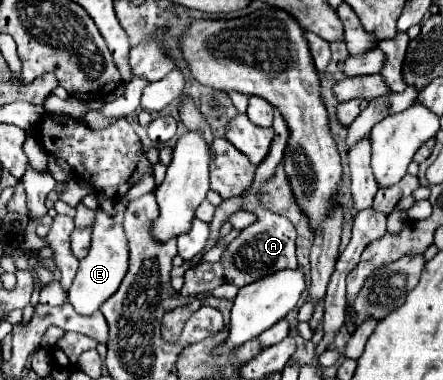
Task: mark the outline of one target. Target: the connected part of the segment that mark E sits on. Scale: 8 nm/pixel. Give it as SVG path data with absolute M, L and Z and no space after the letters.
M147 175L137 185L133 185L123 199L119 199L119 201L115 199L115 209L117 209L115 215L107 215L101 209L95 211L95 221L91 225L91 249L89 249L89 255L79 261L75 281L69 289L69 301L79 315L95 313L119 289L119 285L129 269L129 241L125 241L125 229L123 229L125 209L131 199L137 199L137 197L153 191L153 187L155 187L154 177Z

